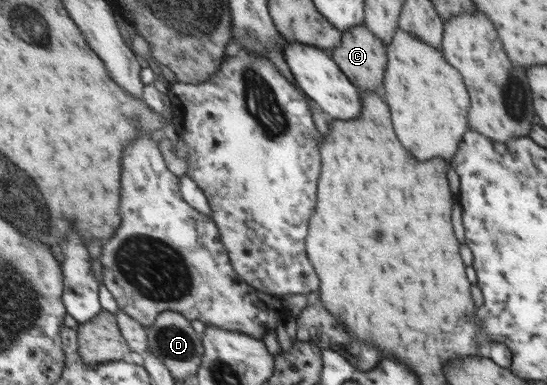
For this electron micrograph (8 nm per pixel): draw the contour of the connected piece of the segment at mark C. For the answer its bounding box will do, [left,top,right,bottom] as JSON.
[328,25,386,92]

